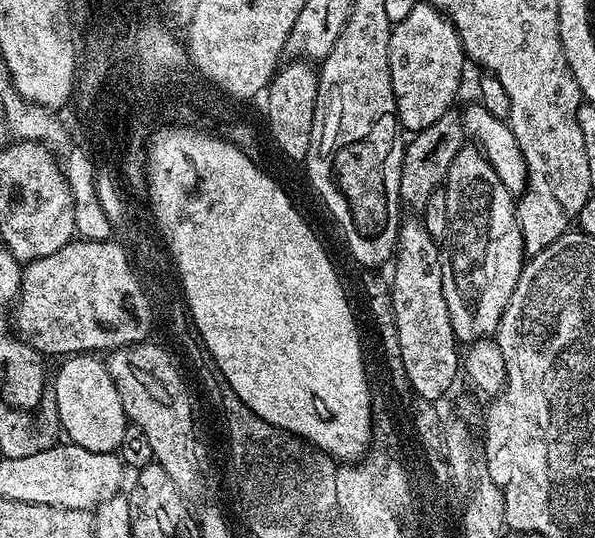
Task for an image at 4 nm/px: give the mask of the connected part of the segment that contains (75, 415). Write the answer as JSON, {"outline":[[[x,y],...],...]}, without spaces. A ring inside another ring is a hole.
{"outline":[[[72,354],[62,361],[63,364],[59,368],[59,373],[55,376],[55,412],[59,415],[59,424],[61,427],[67,431],[66,439],[70,443],[81,446],[85,450],[90,452],[115,452],[118,449],[118,444],[123,440],[123,424],[125,425],[125,417],[123,415],[123,410],[121,406],[120,395],[117,394],[117,389],[115,389],[114,382],[110,377],[110,373],[107,370],[106,363],[102,359],[98,360],[100,357],[95,354]]]}

